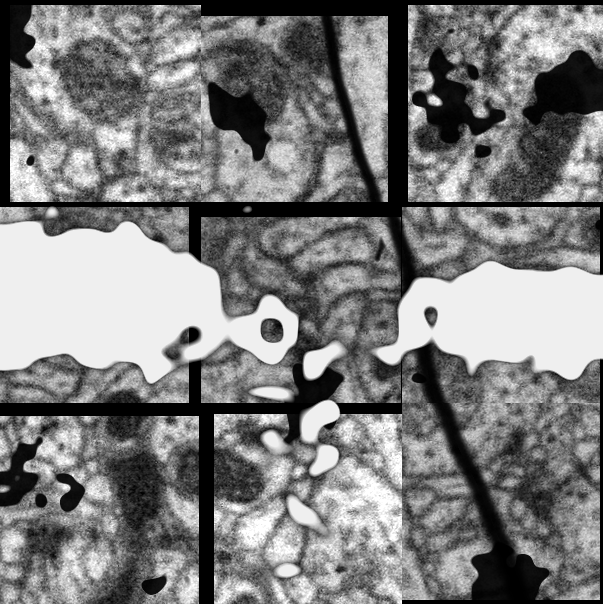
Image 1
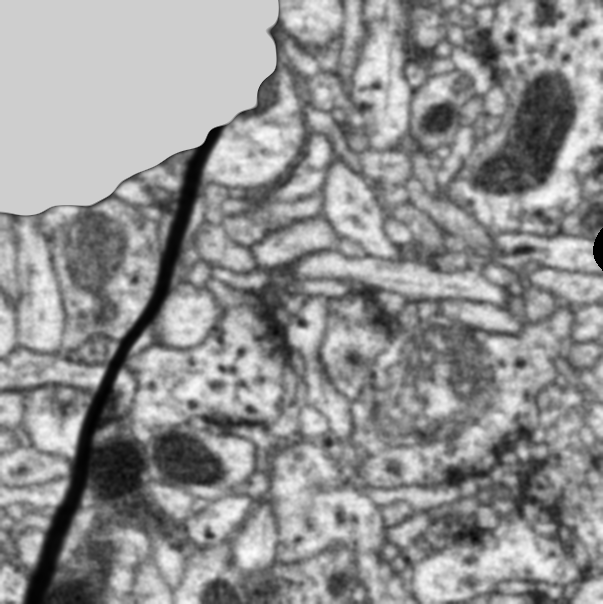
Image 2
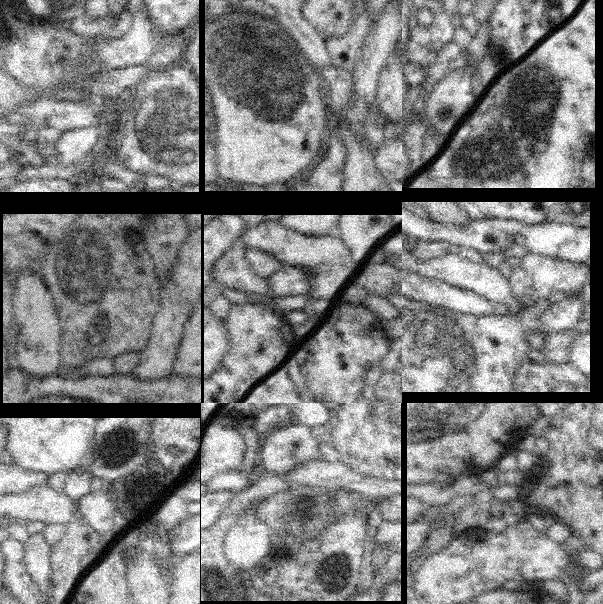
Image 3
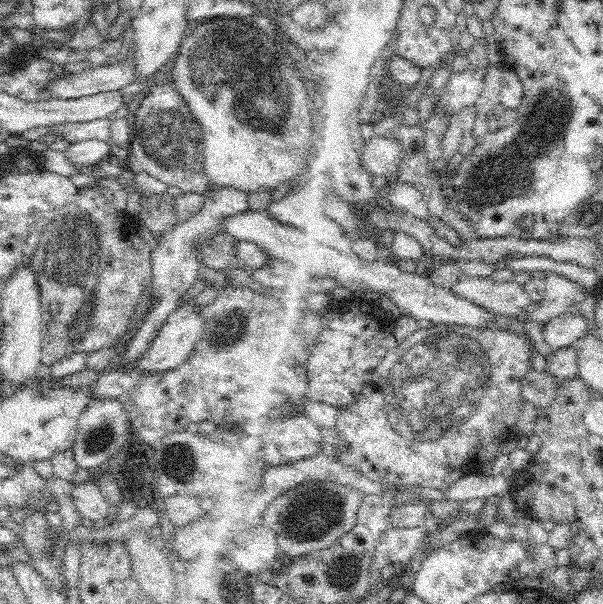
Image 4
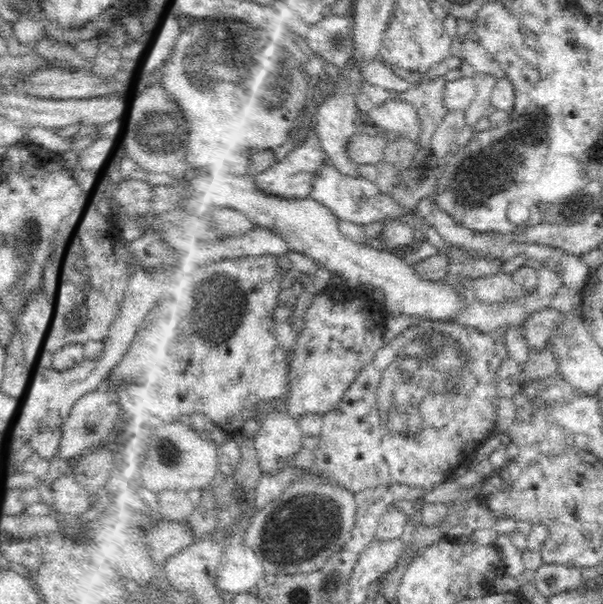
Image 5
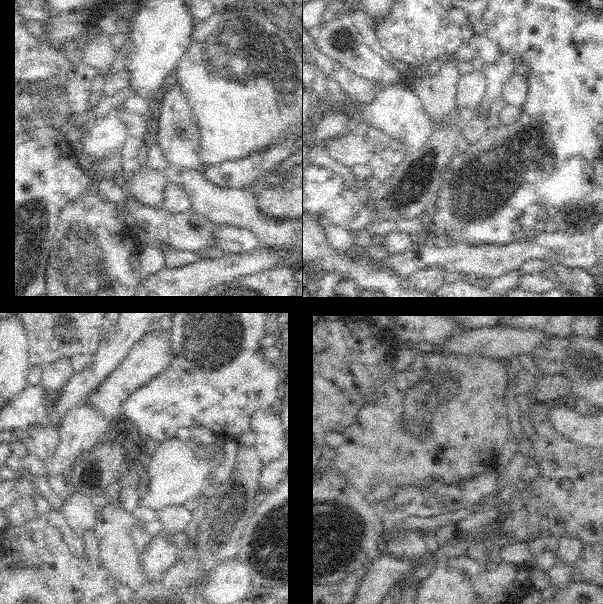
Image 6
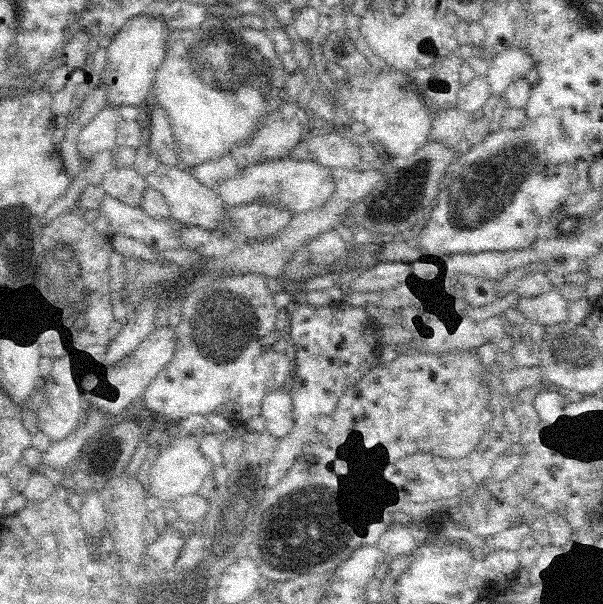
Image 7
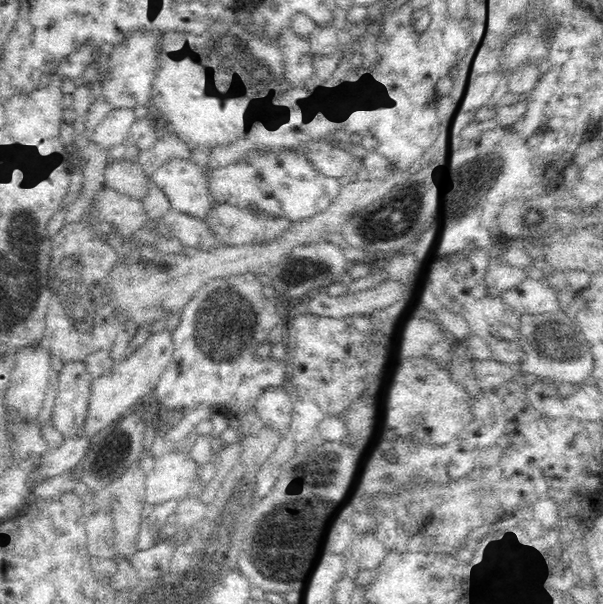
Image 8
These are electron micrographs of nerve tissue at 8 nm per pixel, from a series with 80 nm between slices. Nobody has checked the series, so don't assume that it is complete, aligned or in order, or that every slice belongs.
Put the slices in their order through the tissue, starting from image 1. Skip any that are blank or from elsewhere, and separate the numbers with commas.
1, 2, 3, 4, 5, 6, 7, 8

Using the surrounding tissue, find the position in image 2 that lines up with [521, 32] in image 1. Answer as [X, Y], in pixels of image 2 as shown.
[515, 24]

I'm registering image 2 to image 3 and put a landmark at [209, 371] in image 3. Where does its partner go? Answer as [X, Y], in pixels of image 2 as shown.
[186, 346]

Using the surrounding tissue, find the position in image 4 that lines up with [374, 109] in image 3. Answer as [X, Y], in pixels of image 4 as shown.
[363, 105]

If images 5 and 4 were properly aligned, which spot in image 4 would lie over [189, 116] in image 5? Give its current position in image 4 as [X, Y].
[193, 123]

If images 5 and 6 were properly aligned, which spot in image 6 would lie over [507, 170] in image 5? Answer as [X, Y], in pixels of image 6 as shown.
[515, 174]

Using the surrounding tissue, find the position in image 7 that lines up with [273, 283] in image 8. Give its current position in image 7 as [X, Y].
[270, 283]

